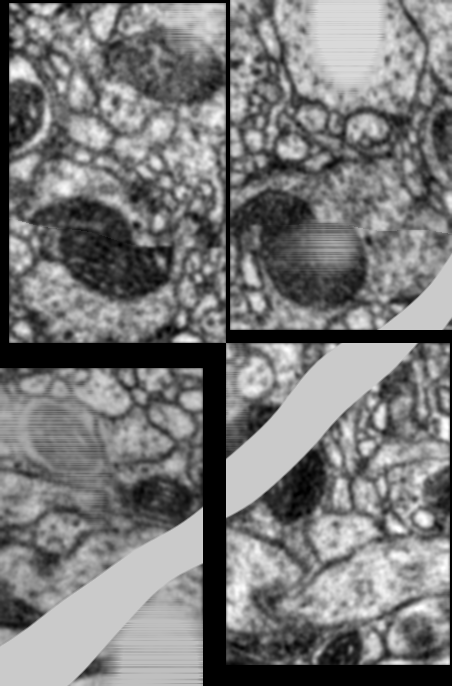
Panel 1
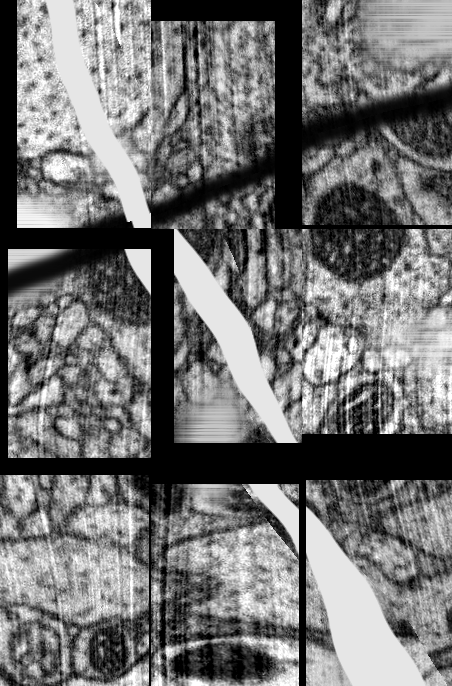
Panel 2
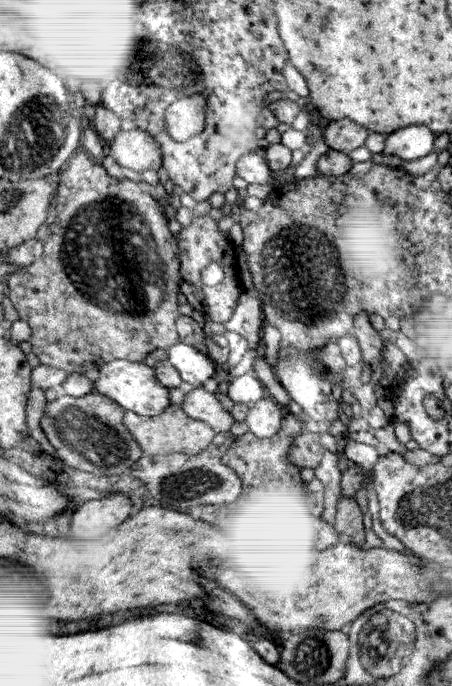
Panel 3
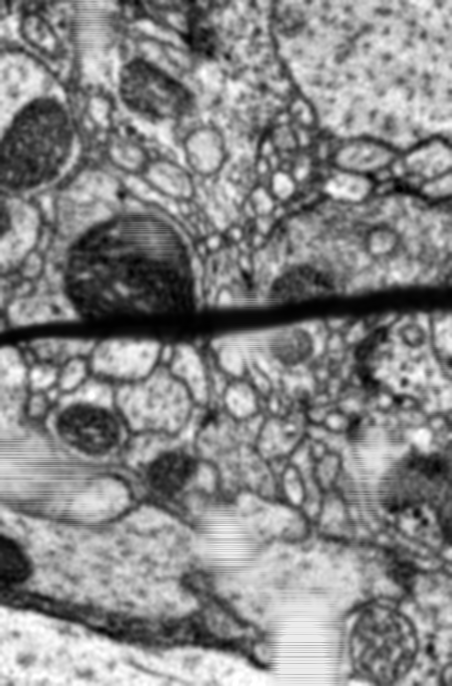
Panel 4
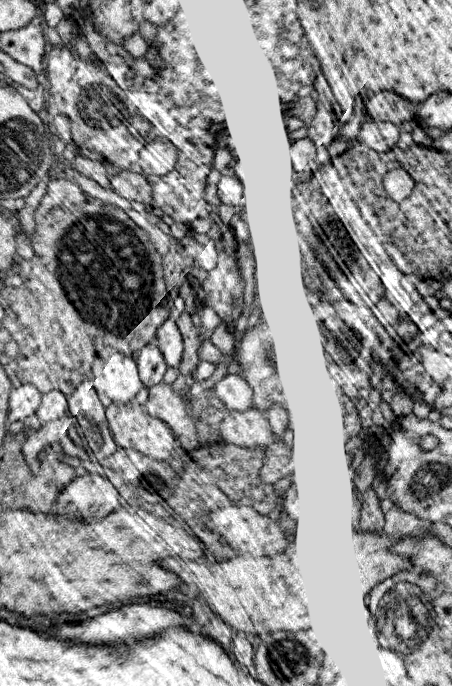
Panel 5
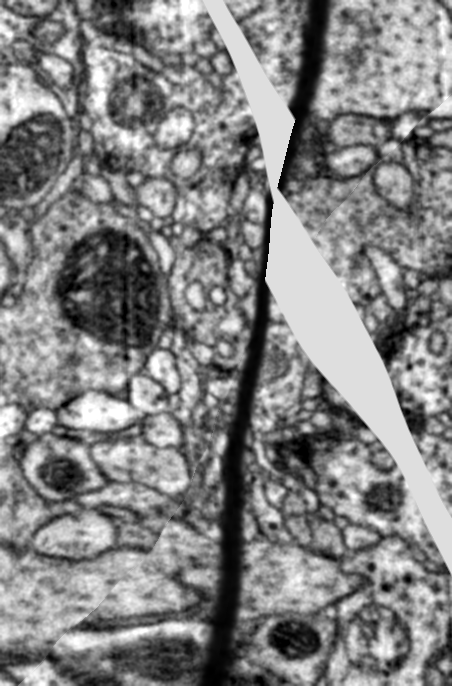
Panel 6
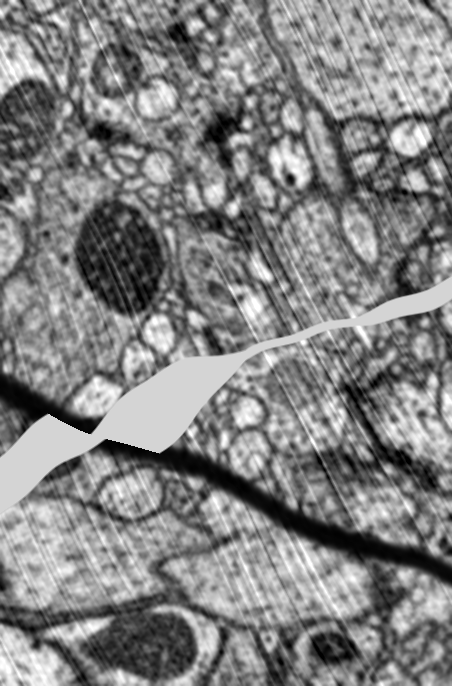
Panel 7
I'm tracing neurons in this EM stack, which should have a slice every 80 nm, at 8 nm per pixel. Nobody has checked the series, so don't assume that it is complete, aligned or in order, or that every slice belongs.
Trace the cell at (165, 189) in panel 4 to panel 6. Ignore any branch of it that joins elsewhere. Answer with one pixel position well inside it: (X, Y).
(160, 195)

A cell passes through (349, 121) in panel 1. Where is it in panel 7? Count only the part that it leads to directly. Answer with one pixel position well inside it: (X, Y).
(410, 137)

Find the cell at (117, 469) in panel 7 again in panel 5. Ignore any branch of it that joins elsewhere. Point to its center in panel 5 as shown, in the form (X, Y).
(10, 481)

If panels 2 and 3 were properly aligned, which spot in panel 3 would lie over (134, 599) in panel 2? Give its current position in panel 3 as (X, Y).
(283, 607)

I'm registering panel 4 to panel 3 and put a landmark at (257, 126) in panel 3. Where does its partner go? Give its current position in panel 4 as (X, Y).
(260, 156)

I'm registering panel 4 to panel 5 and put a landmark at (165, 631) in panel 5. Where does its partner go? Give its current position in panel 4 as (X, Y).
(174, 658)

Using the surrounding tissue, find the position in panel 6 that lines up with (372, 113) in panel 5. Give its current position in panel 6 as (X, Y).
(327, 141)

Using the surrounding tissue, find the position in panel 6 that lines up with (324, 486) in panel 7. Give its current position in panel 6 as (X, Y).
(286, 458)

